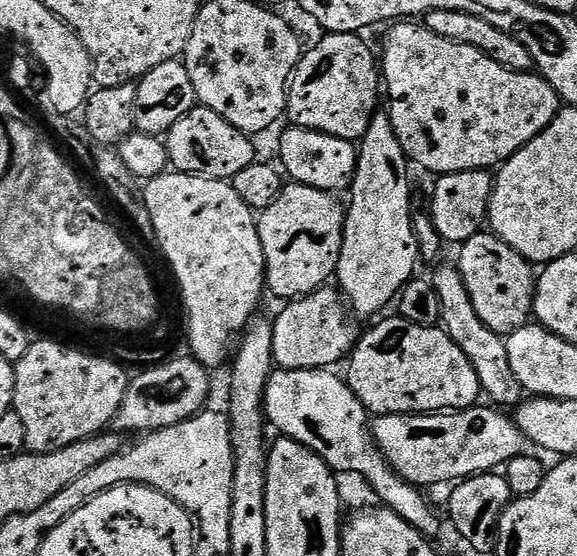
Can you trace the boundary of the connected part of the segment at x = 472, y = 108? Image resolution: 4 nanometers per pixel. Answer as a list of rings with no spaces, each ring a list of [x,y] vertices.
[[[398,21],[387,31],[386,48],[380,51],[380,71],[388,91],[390,87],[392,129],[411,164],[419,163],[434,177],[497,168],[558,116],[558,94],[541,74],[508,69],[480,48],[440,37],[418,21]]]

